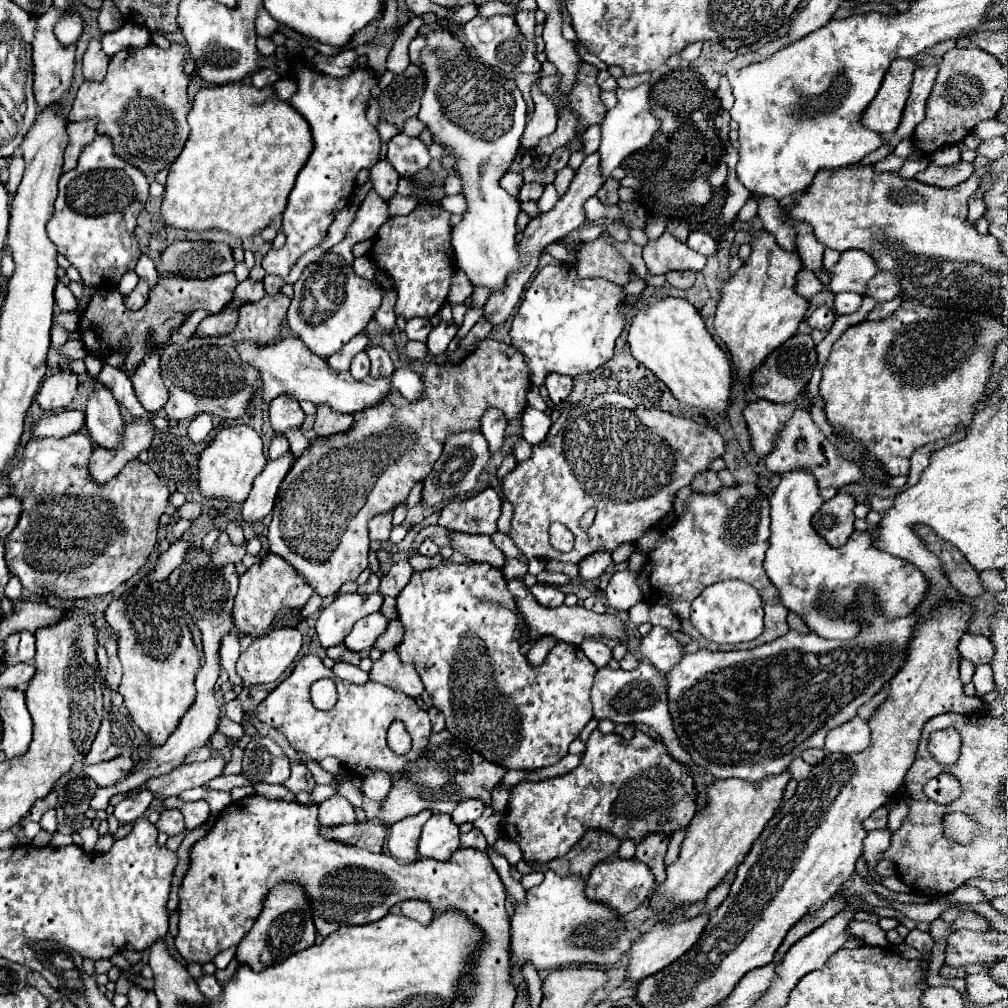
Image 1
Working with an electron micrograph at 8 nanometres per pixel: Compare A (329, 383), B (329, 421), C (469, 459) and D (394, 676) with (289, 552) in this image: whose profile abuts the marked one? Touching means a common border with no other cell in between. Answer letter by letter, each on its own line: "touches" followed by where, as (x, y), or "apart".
A: touches (399, 394)
B: touches (340, 432)
C: touches (443, 447)
D: apart

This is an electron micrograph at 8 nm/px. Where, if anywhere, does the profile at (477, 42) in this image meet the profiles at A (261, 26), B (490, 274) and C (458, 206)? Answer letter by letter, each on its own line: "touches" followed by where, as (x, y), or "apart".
A: apart
B: touches (483, 63)
C: apart

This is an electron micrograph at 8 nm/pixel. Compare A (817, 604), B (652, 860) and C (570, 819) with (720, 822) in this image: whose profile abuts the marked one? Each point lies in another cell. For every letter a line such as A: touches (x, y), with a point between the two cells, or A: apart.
A: apart
B: touches (664, 880)
C: touches (692, 818)

